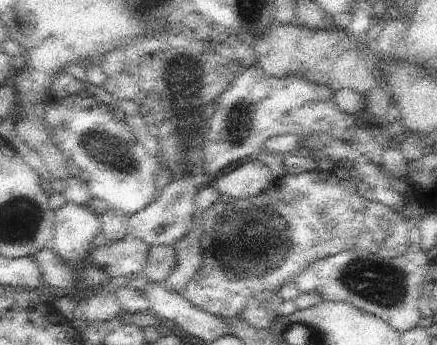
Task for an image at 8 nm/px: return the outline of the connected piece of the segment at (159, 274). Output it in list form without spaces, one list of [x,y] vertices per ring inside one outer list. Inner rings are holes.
[[[151,246],[147,263],[141,275],[148,282],[167,281],[177,267],[177,251],[174,246]]]

